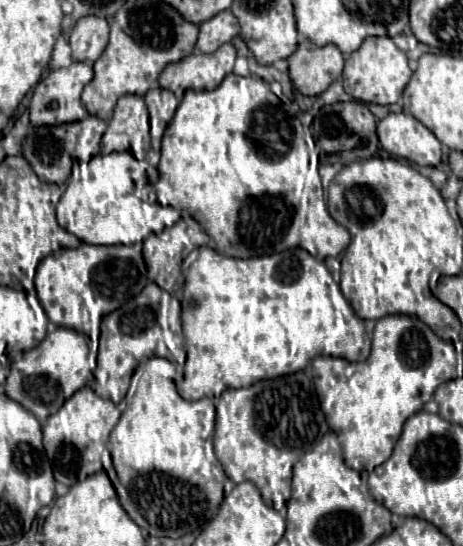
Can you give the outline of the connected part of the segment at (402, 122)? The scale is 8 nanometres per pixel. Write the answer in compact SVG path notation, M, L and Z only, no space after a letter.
M390 113L376 127L382 149L416 165L440 165L440 141L408 113Z

